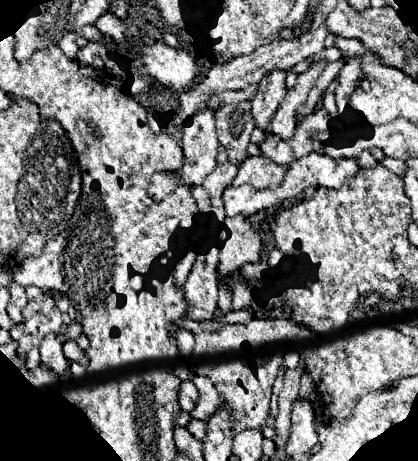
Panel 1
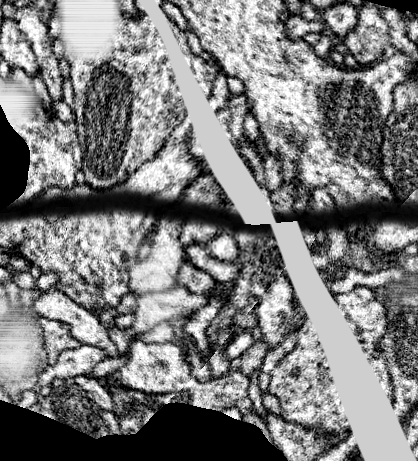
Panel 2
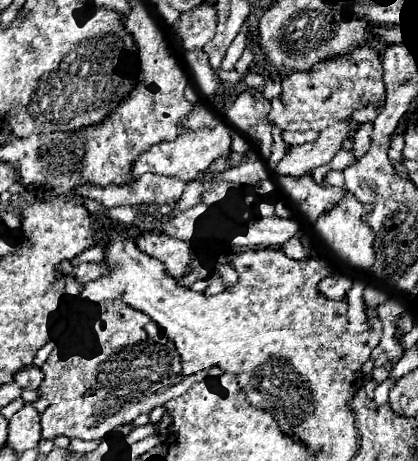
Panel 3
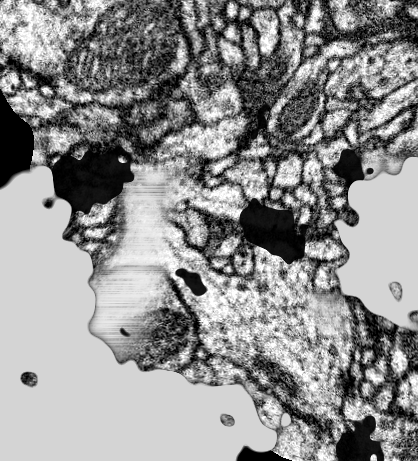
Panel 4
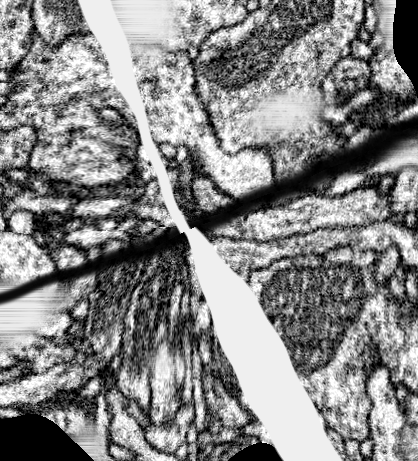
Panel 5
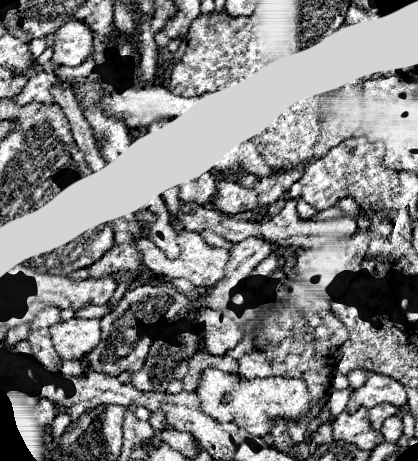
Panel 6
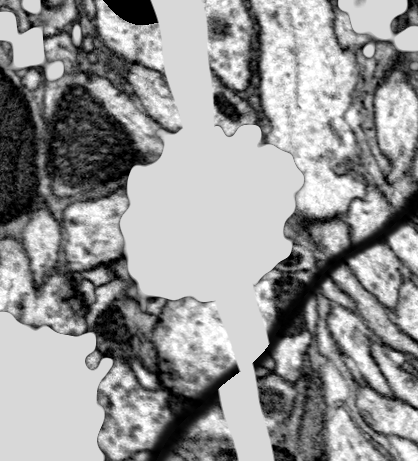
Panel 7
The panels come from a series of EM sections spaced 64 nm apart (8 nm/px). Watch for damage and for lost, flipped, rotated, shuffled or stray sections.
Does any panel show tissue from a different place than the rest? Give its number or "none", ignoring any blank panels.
7

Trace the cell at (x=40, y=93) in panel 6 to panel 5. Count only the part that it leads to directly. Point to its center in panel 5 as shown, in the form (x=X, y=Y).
(x=386, y=264)

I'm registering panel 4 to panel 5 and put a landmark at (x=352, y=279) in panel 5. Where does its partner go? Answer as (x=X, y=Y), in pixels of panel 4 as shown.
(x=84, y=79)

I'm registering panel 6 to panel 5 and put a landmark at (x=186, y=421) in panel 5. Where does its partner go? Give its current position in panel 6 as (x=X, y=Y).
(x=43, y=324)

